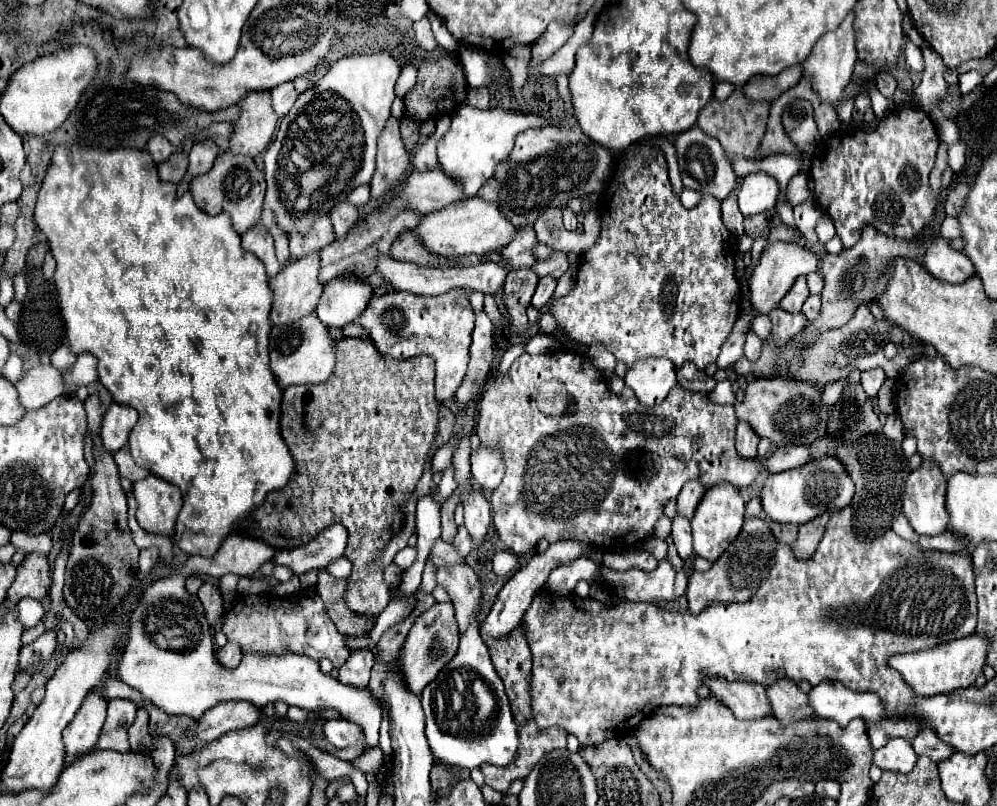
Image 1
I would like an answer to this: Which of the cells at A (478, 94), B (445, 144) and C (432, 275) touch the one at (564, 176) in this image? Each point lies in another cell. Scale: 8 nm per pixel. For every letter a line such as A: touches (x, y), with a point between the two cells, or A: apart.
A: apart
B: touches (514, 140)
C: apart

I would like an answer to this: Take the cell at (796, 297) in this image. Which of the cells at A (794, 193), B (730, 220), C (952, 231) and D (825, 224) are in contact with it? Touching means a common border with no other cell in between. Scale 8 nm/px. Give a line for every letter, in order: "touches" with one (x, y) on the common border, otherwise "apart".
A: apart
B: apart
C: apart
D: apart

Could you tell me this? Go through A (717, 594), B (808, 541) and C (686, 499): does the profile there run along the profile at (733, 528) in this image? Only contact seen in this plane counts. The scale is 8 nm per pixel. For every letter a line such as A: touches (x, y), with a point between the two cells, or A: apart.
A: touches (731, 543)
B: apart
C: touches (696, 505)

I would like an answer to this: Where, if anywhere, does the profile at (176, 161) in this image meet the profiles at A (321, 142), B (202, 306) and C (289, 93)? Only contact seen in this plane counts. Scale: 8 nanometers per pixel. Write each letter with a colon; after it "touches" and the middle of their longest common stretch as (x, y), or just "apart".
A: apart
B: touches (163, 179)
C: apart

